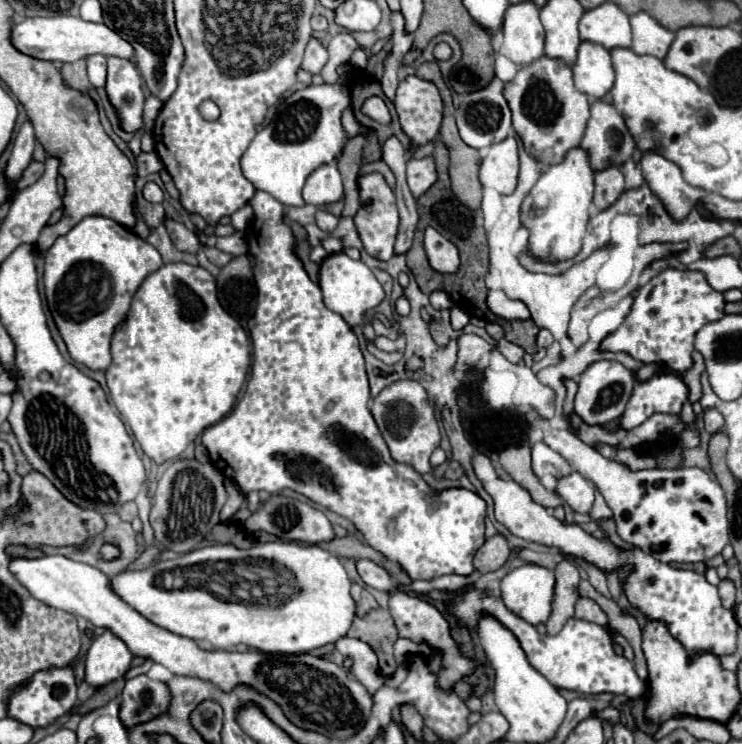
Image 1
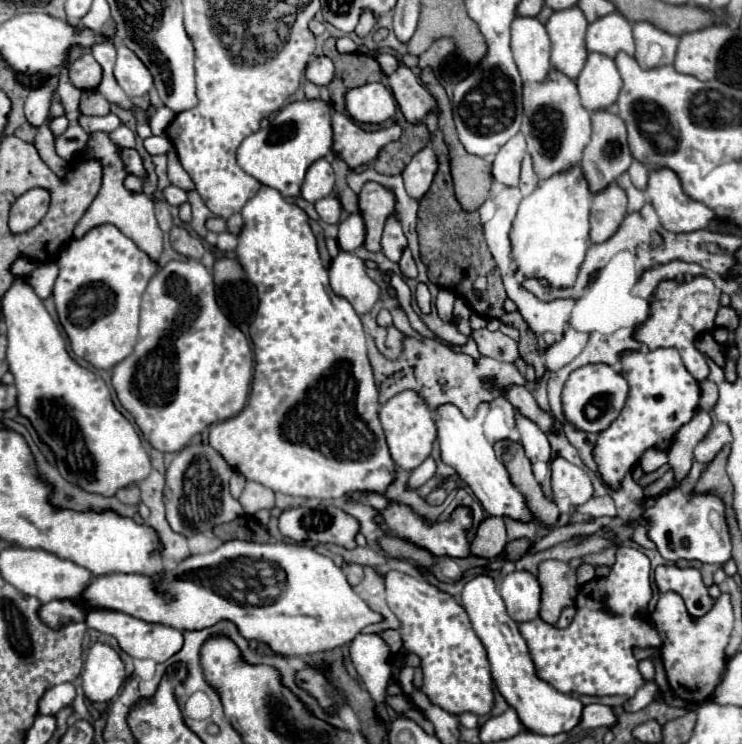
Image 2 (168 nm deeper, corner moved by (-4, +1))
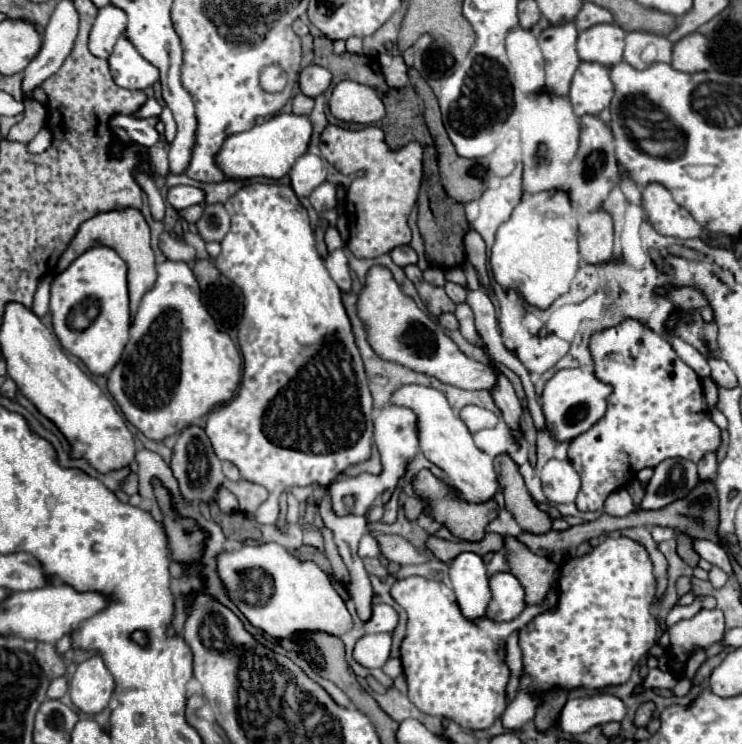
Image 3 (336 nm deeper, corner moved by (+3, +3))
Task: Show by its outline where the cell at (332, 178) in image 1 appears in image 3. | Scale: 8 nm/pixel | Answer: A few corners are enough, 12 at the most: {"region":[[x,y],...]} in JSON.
{"region":[[304,153],[290,169],[290,185],[308,197],[326,181],[320,155]]}

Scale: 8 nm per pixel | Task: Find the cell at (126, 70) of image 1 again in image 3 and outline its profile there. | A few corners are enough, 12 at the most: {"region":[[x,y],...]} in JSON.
{"region":[[124,35],[108,63],[114,83],[146,89],[160,77]]}

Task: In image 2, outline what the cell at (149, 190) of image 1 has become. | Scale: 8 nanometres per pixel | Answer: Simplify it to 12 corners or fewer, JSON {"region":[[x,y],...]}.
{"region":[[175,185],[163,189],[169,205],[187,201],[187,193]]}

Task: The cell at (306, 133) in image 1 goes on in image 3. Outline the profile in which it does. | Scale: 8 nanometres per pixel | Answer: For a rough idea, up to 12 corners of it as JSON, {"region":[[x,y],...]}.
{"region":[[280,113],[230,135],[226,177],[282,179],[308,151],[308,117]]}

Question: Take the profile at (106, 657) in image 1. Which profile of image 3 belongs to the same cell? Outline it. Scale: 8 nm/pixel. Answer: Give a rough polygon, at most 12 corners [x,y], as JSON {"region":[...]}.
{"region":[[98,655],[70,681],[72,703],[86,715],[108,705],[114,677]]}

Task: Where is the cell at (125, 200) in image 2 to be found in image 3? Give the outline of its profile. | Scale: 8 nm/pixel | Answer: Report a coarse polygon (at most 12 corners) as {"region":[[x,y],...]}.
{"region":[[138,209],[88,219],[56,273],[104,245],[128,267],[130,317],[156,283],[150,227]]}

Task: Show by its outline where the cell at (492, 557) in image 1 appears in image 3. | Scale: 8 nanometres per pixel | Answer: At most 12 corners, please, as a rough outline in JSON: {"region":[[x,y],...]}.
{"region":[[418,471],[430,517],[464,541],[480,541],[498,503],[466,503],[450,483]]}

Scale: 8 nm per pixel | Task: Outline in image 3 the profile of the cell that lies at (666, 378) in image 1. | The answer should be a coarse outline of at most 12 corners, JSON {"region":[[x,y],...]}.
{"region":[[636,319],[596,331],[608,409],[572,439],[580,511],[720,429],[698,373]]}

